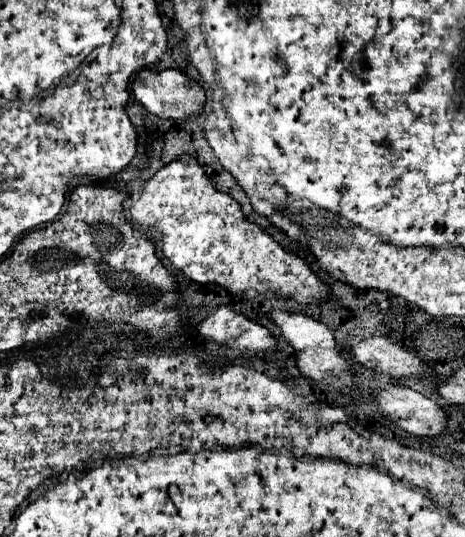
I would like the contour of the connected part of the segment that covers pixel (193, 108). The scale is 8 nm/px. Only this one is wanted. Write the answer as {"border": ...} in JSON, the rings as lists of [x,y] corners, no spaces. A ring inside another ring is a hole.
{"border":[[[143,68],[137,78],[131,84],[133,96],[137,98],[137,102],[141,102],[151,114],[159,116],[159,118],[187,118],[187,116],[195,116],[203,110],[205,104],[205,92],[203,88],[193,82],[185,72],[181,70],[151,70],[151,68]]]}

